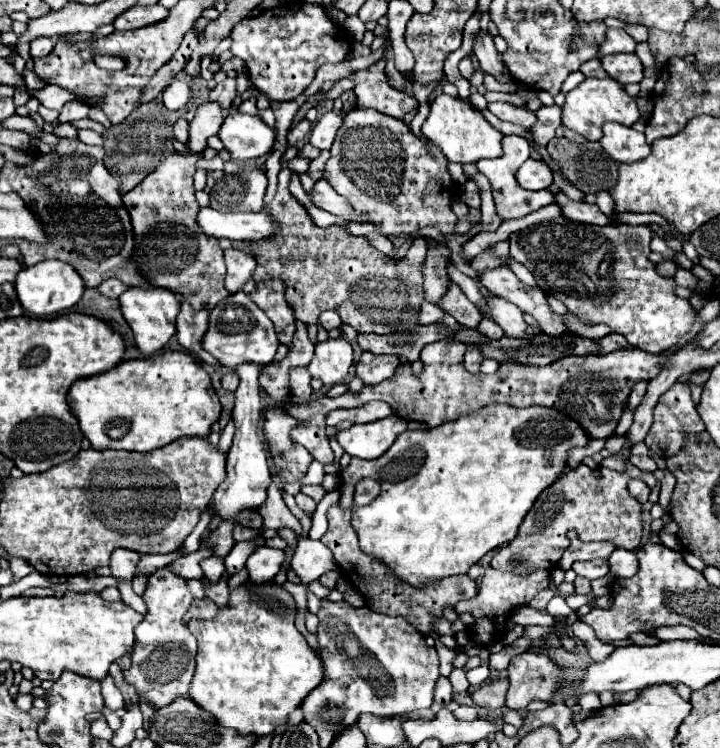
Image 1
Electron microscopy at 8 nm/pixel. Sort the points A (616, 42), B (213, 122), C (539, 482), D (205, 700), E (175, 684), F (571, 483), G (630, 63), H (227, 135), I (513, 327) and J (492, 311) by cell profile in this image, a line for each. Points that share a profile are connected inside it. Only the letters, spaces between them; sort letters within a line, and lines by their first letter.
A
B
C
D
E
F
G
H
I J

